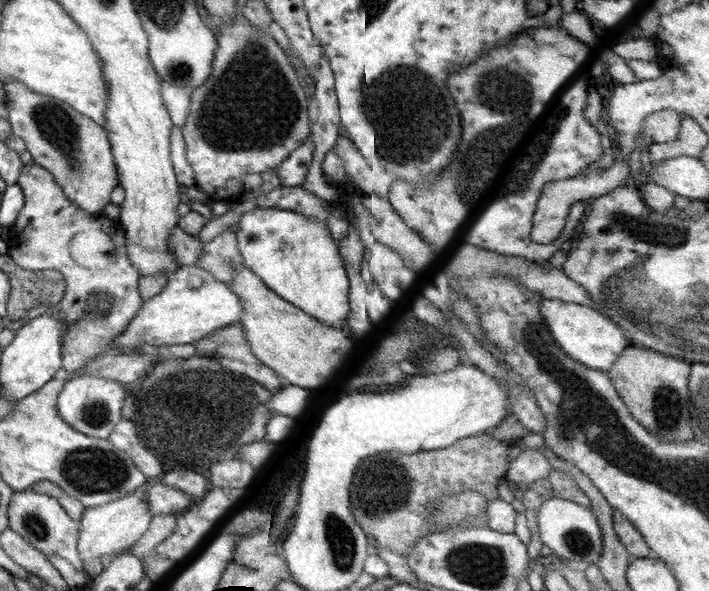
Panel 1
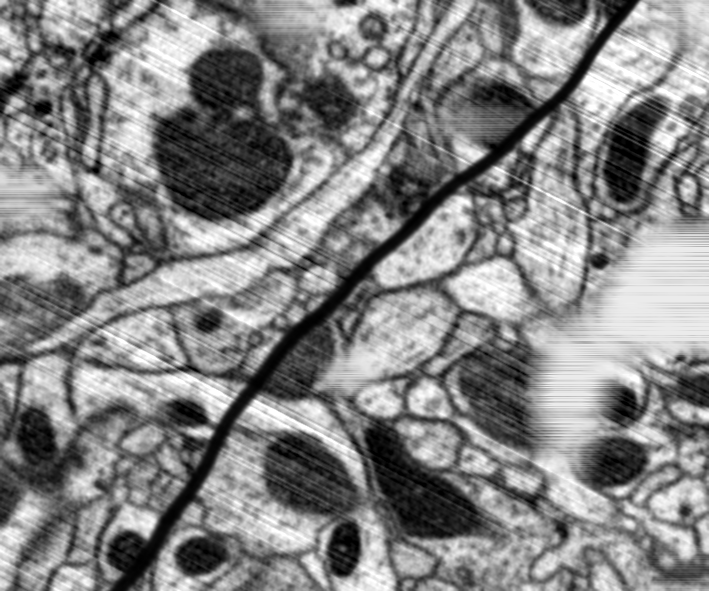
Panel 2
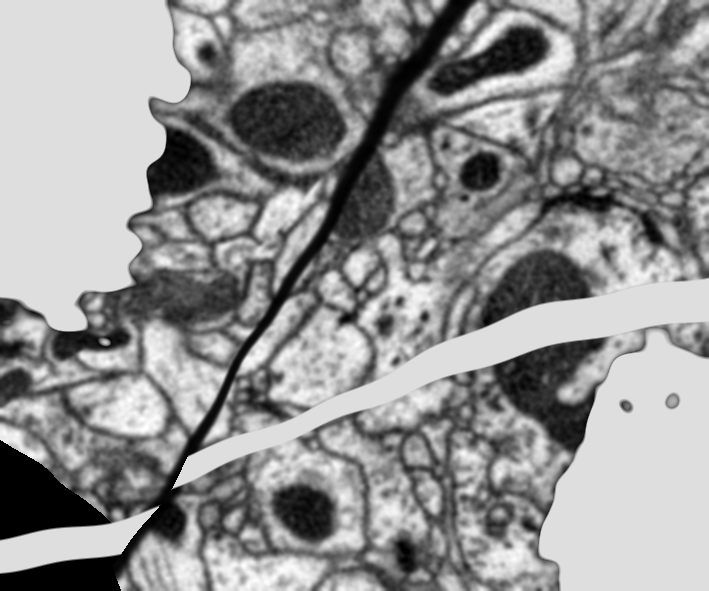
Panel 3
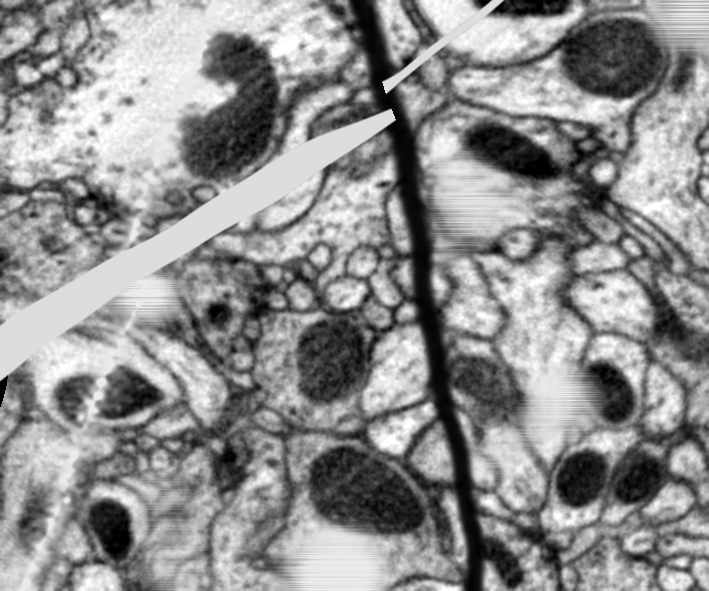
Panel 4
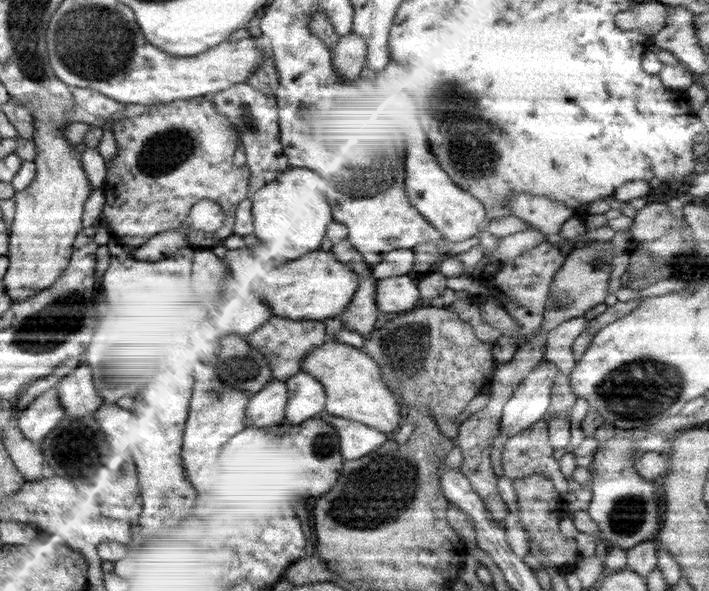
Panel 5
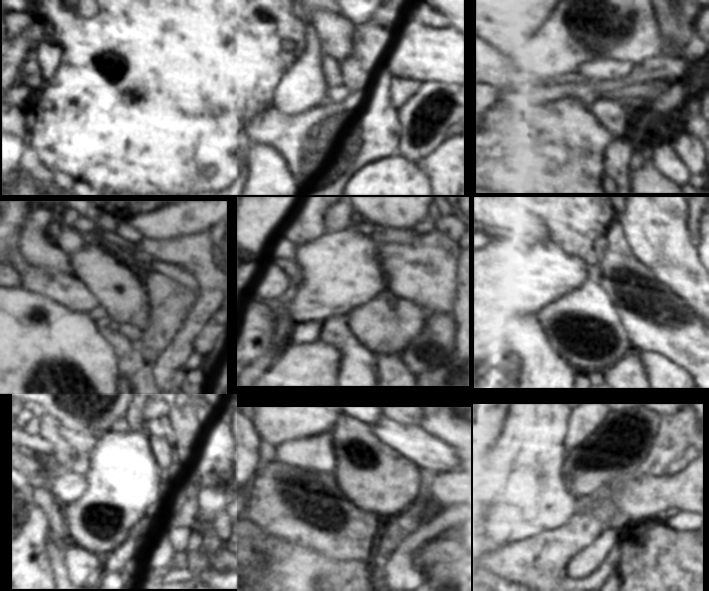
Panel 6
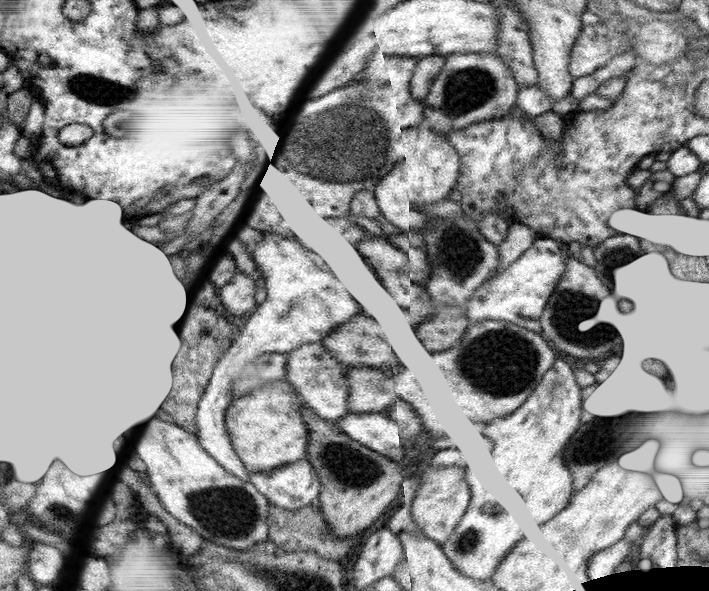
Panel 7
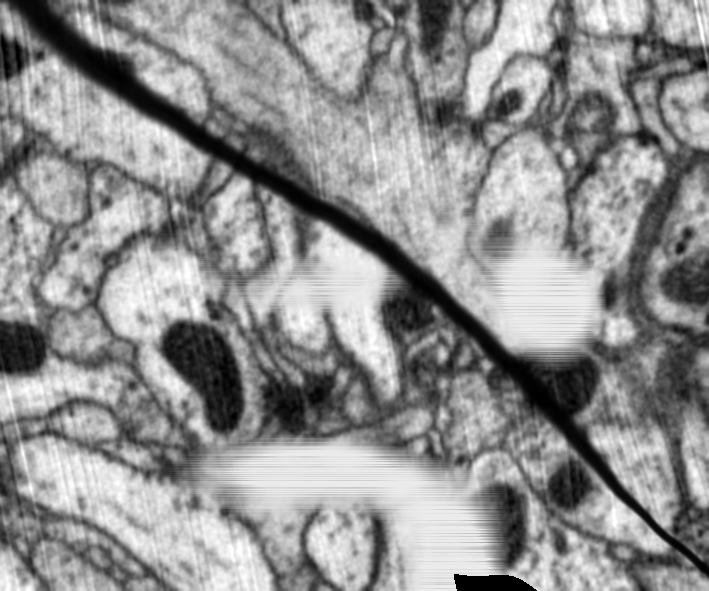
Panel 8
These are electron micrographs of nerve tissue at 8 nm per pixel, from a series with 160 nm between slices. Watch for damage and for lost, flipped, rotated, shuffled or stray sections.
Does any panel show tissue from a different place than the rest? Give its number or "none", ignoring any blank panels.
8

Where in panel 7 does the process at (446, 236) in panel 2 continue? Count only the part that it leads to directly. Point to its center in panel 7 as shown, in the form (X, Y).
(418, 168)

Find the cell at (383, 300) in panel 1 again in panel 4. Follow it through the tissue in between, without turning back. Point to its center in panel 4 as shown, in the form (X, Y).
(345, 294)

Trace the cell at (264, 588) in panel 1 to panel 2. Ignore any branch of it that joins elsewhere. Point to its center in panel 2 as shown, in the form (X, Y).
(411, 562)

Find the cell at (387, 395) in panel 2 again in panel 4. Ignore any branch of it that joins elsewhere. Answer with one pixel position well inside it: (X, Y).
(396, 434)

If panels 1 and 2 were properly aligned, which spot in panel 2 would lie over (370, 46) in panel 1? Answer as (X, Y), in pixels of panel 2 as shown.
(354, 35)

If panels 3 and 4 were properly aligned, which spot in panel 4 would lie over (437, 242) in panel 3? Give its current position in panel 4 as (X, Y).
(294, 275)

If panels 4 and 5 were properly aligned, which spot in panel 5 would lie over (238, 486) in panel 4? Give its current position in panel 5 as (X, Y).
(490, 484)

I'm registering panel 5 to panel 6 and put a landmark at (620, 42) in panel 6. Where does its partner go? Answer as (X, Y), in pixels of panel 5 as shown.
(77, 64)

